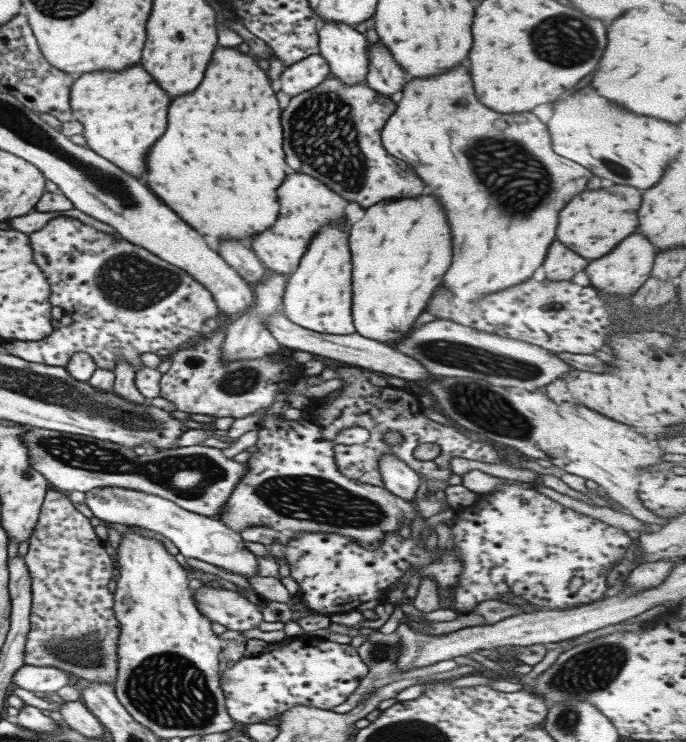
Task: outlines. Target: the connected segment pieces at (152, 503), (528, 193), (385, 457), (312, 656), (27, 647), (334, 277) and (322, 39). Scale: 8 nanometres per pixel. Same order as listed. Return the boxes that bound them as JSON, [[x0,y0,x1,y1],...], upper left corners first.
[[83,486,257,576],[381,66,591,302],[378,453,419,502],[219,634,367,725],[23,489,119,683],[279,223,355,335],[318,22,367,86]]

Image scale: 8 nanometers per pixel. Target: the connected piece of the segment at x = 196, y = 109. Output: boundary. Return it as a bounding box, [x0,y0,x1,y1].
[144,47,285,250]

